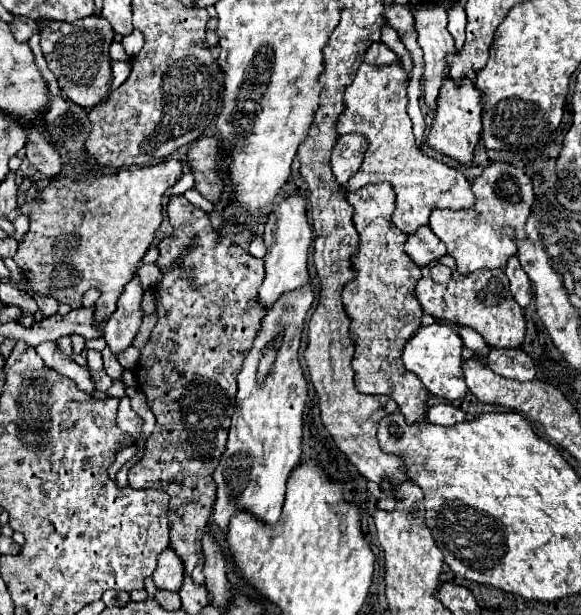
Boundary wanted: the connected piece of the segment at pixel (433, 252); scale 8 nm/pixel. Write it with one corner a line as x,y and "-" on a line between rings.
427,227
427,229
419,229
419,233
415,237
407,237
405,243
407,255
419,265
419,267
427,267
433,261
441,259
447,251
445,245
441,243
441,239

